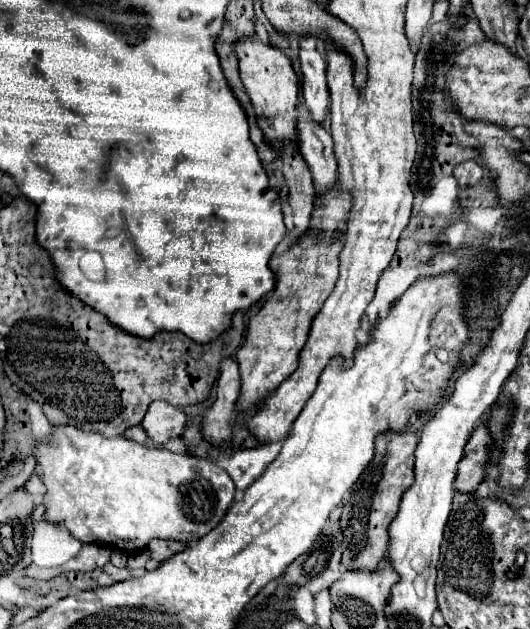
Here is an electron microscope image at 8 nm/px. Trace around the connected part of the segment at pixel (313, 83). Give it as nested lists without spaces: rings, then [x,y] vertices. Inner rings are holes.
[[[300,37],[300,71],[302,71],[302,97],[304,103],[310,109],[310,115],[314,121],[324,123],[328,119],[328,85],[326,85],[326,51],[322,51],[322,45],[318,43],[318,37]]]

